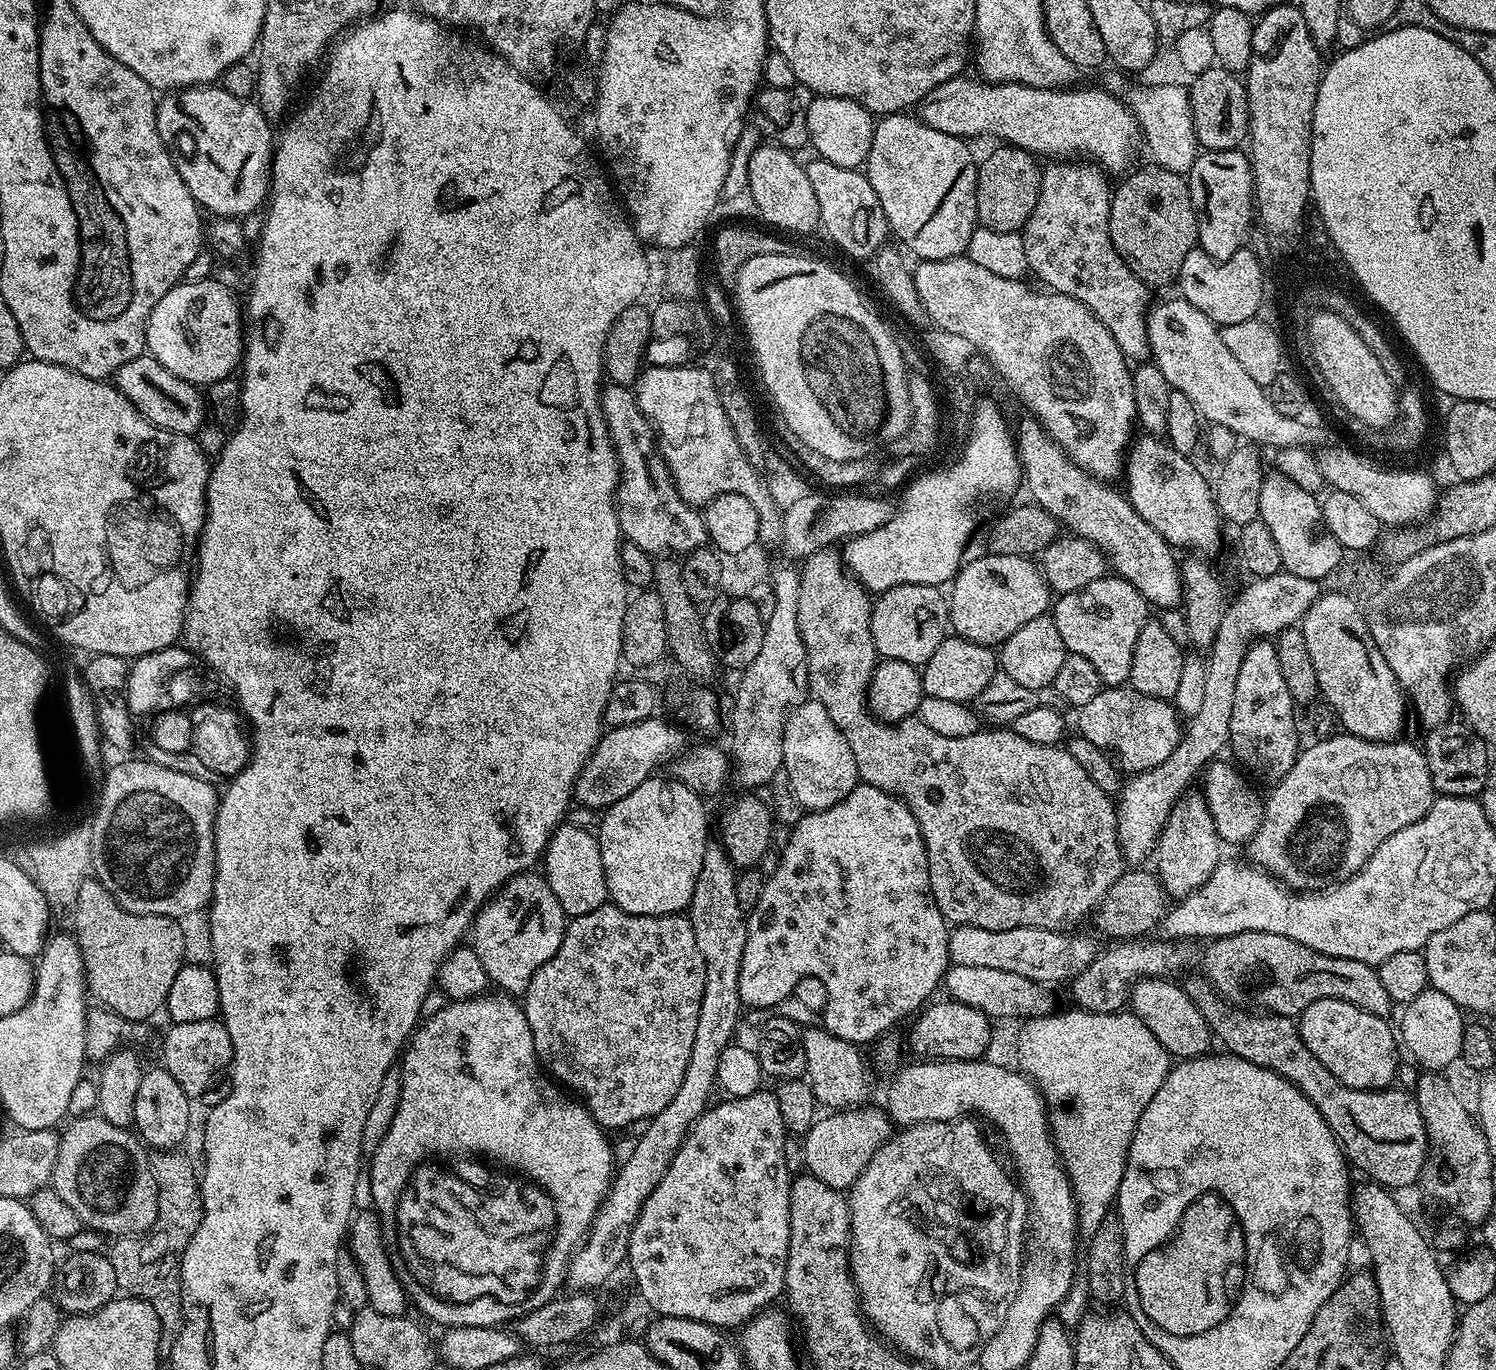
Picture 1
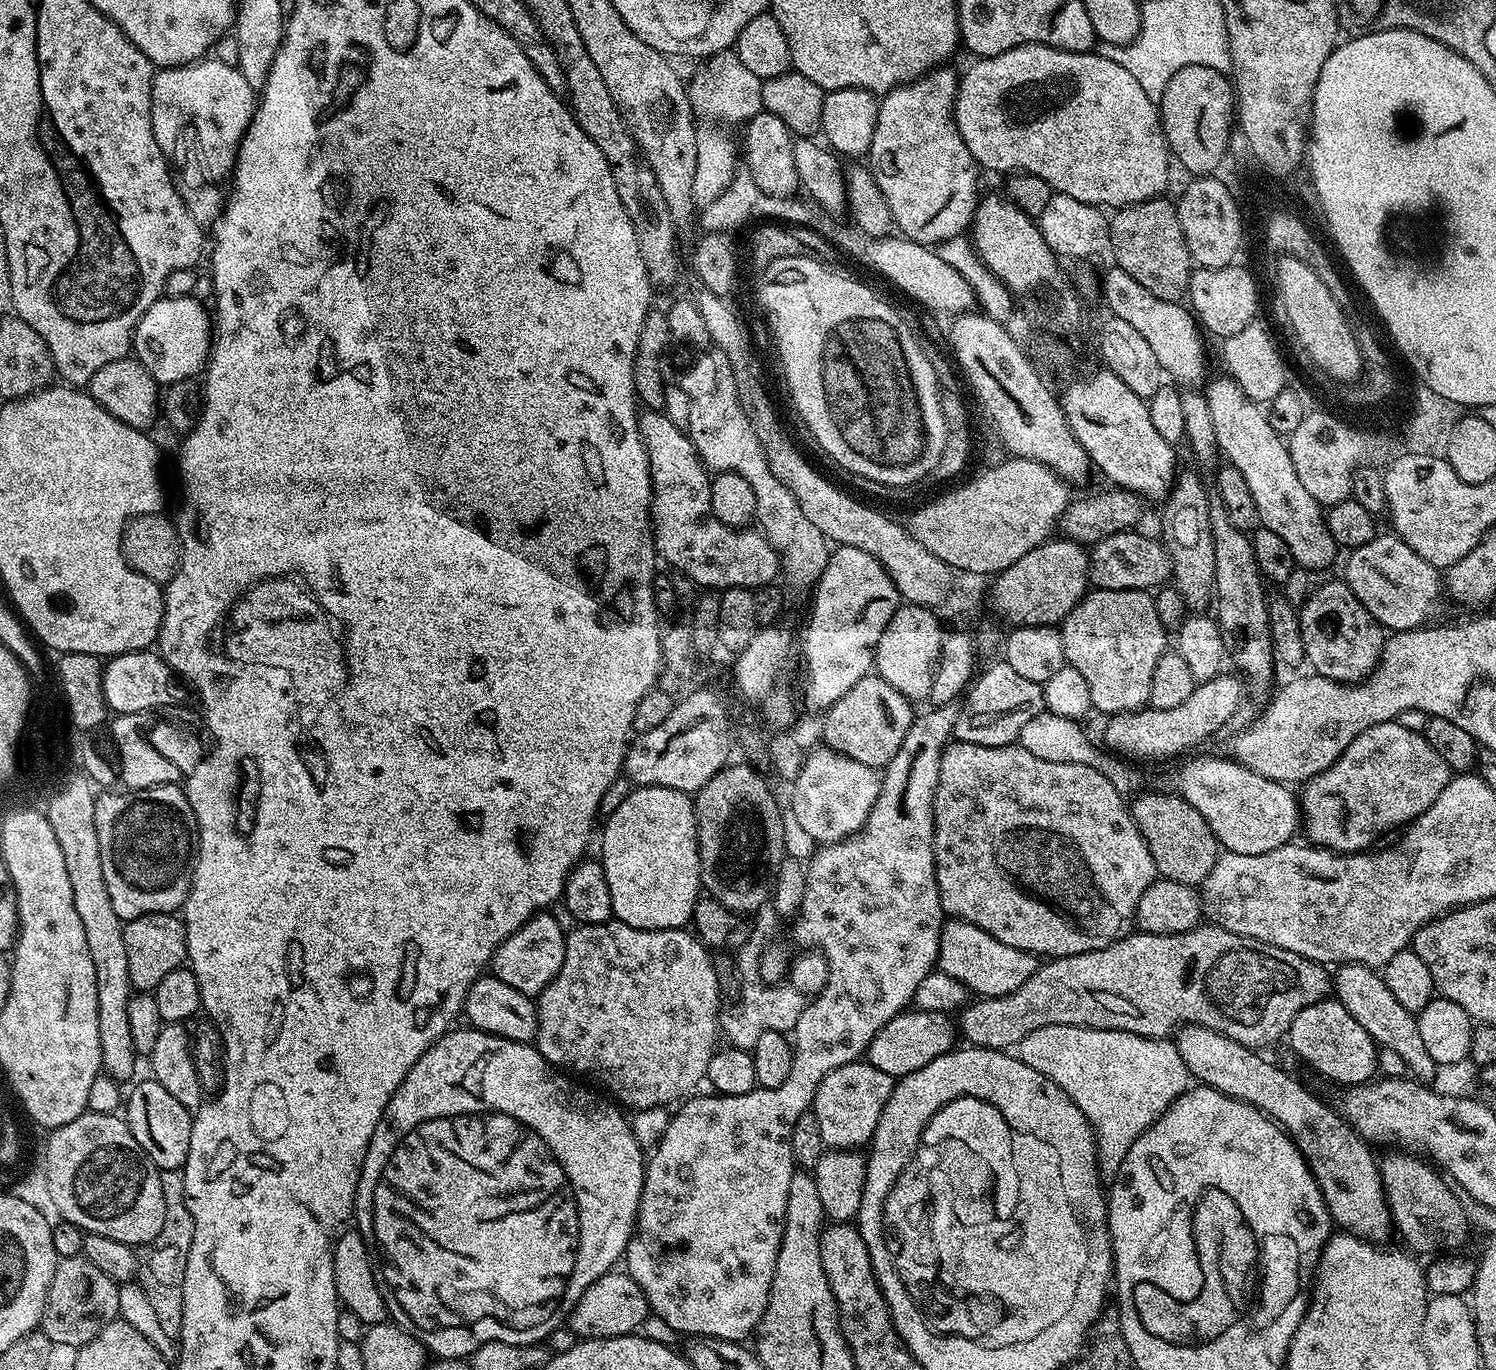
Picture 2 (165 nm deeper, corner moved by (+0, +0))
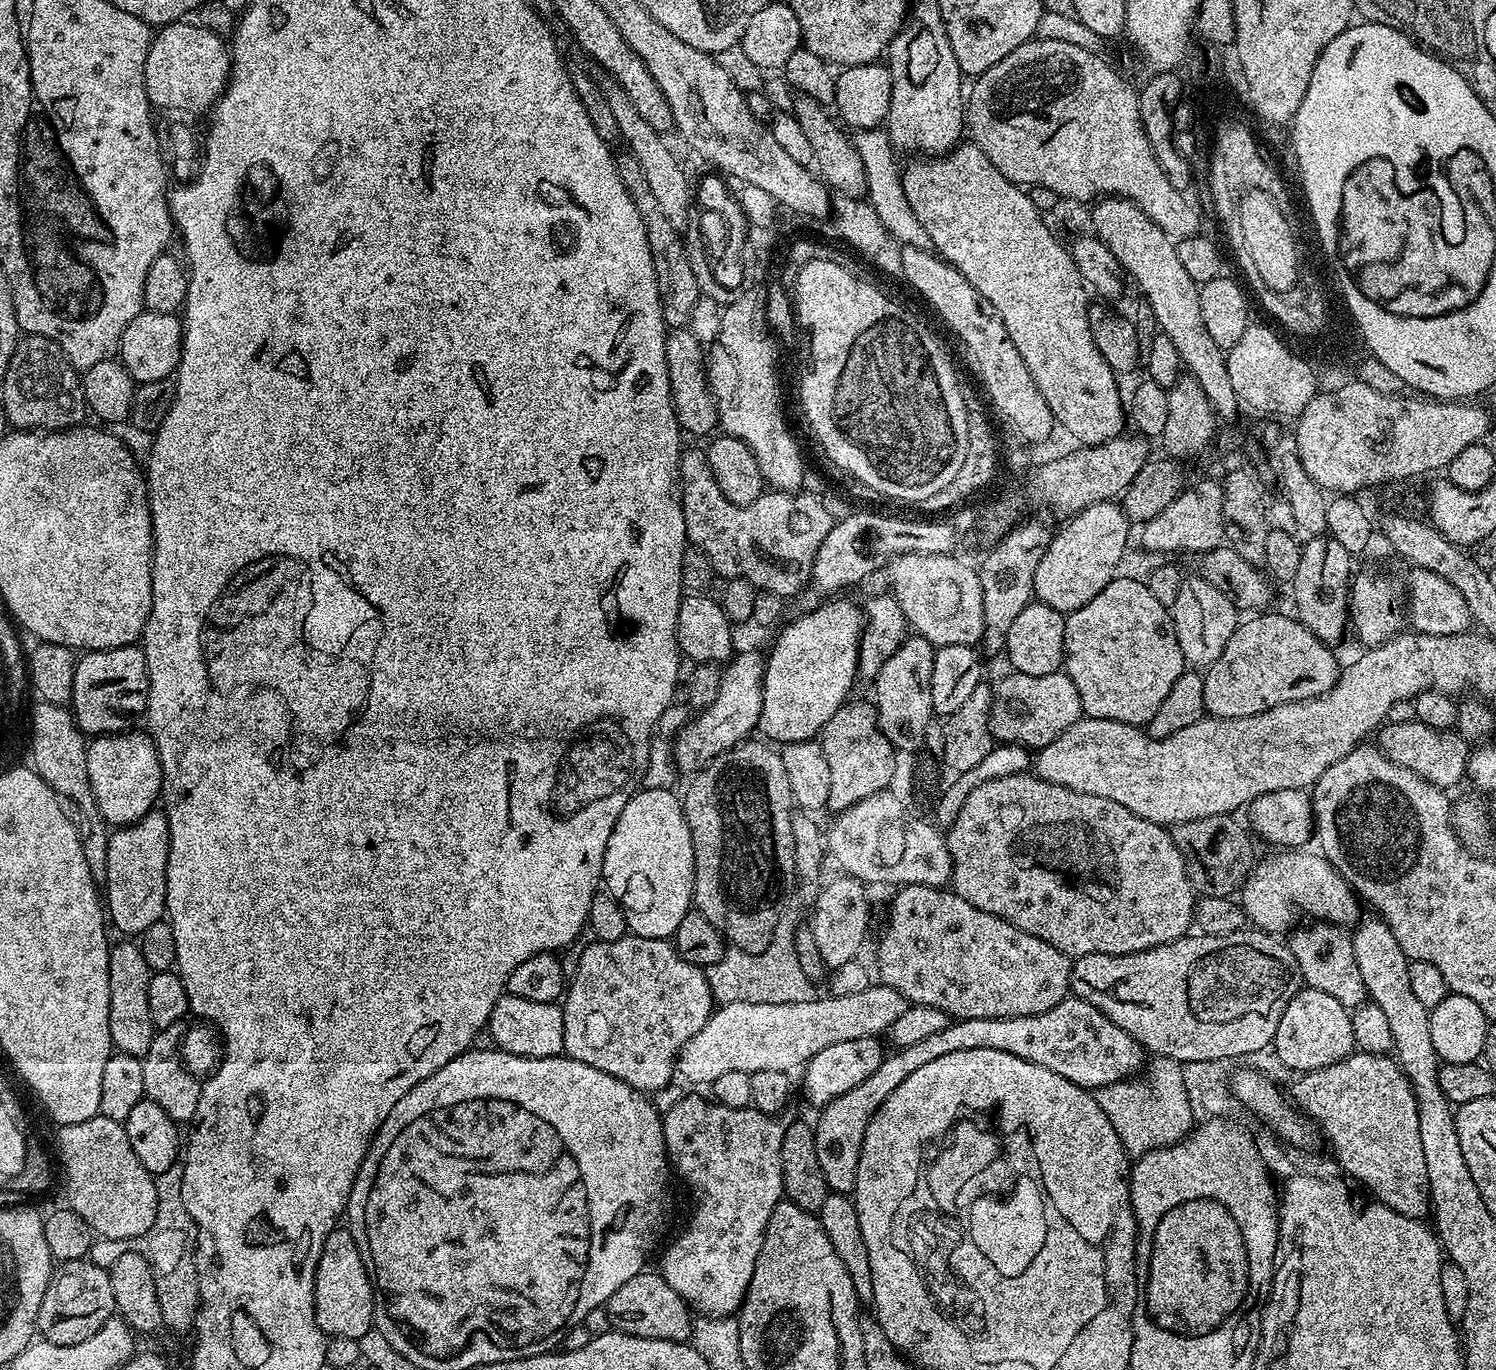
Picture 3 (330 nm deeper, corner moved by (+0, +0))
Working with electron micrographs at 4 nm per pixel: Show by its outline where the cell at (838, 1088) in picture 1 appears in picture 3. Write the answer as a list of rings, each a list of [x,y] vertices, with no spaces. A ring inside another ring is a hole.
[[[1071,994],[1058,1002],[1058,1006],[1050,1006],[1050,1010],[1042,1014],[953,1019],[946,1030],[927,1037],[926,1042],[914,1042],[914,1046],[898,1048],[885,1055],[882,1066],[874,1070],[862,1086],[854,1086],[854,1090],[846,1090],[846,1094],[824,1105],[819,1113],[820,1121],[815,1121],[814,1127],[818,1166],[822,1166],[822,1178],[826,1178],[833,1193],[855,1193],[862,1138],[866,1138],[866,1126],[870,1126],[870,1118],[874,1118],[878,1106],[882,1106],[882,1102],[886,1102],[886,1098],[890,1098],[894,1089],[906,1082],[914,1070],[958,1050],[1002,1050],[1002,1054],[1014,1054],[1014,1058],[1034,1062],[1034,1066],[1046,1066],[1046,1070],[1054,1070],[1054,1074],[1062,1074],[1062,1078],[1089,1090],[1135,1077],[1146,1057],[1146,1049],[1133,1036],[1126,1034],[1122,1026],[1114,1026],[1102,1010]]]

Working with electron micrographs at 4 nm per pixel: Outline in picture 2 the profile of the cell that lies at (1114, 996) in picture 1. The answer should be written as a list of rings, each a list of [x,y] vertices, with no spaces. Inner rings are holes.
[[[1201,926],[1182,934],[1150,934],[1149,932],[1136,930],[1105,948],[1083,952],[1077,956],[1058,956],[1041,963],[1037,967],[1036,972],[1030,974],[1030,978],[1026,978],[1026,982],[1022,982],[1022,986],[1018,986],[1018,990],[1014,990],[1010,994],[973,999],[965,1004],[963,1008],[959,1009],[958,1032],[963,1039],[964,1036],[968,1039],[965,1041],[973,1048],[1012,1050],[1022,1042],[1022,1038],[1026,1034],[1030,1034],[1030,1030],[1042,1030],[1042,1026],[1047,1024],[1069,1024],[1070,1026],[1078,1026],[1080,1028],[1122,1030],[1130,1034],[1145,1036],[1151,1040],[1162,1040],[1171,1037],[1173,1033],[1183,1028],[1185,1024],[1197,1024],[1198,1026],[1206,1026],[1210,1030],[1214,1030],[1218,1034],[1222,1034],[1226,1038],[1230,1038],[1247,1048],[1264,1050],[1267,1044],[1272,1044],[1275,1040],[1283,1041],[1287,1037],[1294,1018],[1298,1018],[1298,1014],[1302,1010],[1306,1010],[1306,1006],[1314,1006],[1318,1002],[1329,999],[1333,992],[1334,980],[1325,965],[1318,964],[1315,960],[1307,960],[1305,956],[1300,956],[1297,952],[1282,950],[1278,946],[1267,944],[1266,942],[1258,942],[1249,936],[1239,936],[1225,928]]]

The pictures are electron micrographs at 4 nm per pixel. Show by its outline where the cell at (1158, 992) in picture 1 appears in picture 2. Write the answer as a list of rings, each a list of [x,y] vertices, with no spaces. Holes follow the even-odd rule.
[[[1185,1024],[1175,1033],[1174,1043],[1193,1081],[1259,1108],[1284,1129],[1304,1155],[1322,1190],[1328,1213],[1343,1231],[1369,1242],[1384,1242],[1388,1235],[1393,1235],[1392,1215],[1384,1196],[1384,1183],[1380,1181],[1377,1157],[1372,1157],[1373,1149],[1368,1141],[1350,1127],[1335,1107],[1332,1109],[1326,1101],[1319,1100],[1278,1065],[1263,1060],[1259,1051],[1242,1046],[1206,1026]]]

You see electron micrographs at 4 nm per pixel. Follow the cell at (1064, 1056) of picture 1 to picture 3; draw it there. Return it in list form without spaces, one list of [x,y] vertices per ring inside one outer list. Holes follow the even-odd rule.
[[[1165,1056],[1155,1057],[1151,1064],[1152,1088],[1141,1078],[1129,1078],[1105,1088],[1097,1088],[1094,1092],[1098,1106],[1102,1106],[1102,1114],[1110,1118],[1114,1134],[1118,1134],[1122,1146],[1132,1158],[1145,1156],[1154,1148],[1176,1144],[1194,1127],[1190,1101],[1185,1083],[1182,1082],[1182,1064]]]

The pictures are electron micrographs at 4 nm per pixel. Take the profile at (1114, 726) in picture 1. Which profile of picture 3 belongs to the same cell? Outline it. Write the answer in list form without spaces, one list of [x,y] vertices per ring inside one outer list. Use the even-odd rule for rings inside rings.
[[[1272,611],[1249,615],[1252,616],[1249,620],[1241,619],[1234,634],[1230,634],[1230,642],[1226,642],[1226,650],[1222,650],[1220,657],[1208,665],[1203,673],[1204,711],[1209,717],[1233,720],[1243,716],[1257,716],[1279,704],[1321,696],[1335,686],[1342,671],[1341,665],[1336,665],[1336,656],[1332,653],[1335,651],[1323,644],[1299,619]]]

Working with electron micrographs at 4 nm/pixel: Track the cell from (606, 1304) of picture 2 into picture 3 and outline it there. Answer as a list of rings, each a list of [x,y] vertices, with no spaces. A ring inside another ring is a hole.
[[[656,1270],[639,1272],[630,1282],[622,1282],[614,1294],[610,1294],[607,1305],[613,1329],[627,1336],[650,1338],[651,1340],[687,1341],[692,1334],[693,1313],[688,1303],[664,1281]]]

